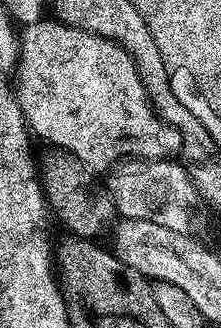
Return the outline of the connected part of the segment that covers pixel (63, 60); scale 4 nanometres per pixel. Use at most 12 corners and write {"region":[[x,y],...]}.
{"region":[[58,20],[22,27],[31,134],[92,172],[170,159],[128,50]]}

